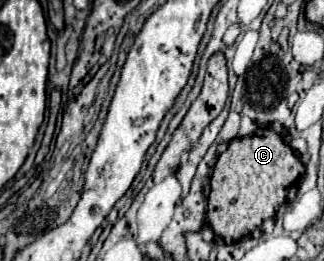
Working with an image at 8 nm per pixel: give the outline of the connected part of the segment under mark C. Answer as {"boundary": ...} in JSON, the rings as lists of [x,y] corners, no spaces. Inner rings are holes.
{"boundary":[[[261,129],[249,137],[241,137],[241,139],[233,139],[229,143],[229,147],[217,157],[217,163],[213,167],[213,175],[211,175],[211,193],[209,193],[209,201],[207,201],[207,221],[209,227],[213,229],[213,233],[223,239],[225,243],[233,243],[239,241],[241,237],[249,235],[253,229],[261,227],[261,223],[265,219],[275,217],[277,209],[285,203],[289,187],[305,173],[305,167],[301,163],[301,159],[295,155],[295,151],[285,145],[285,141],[271,129]]]}

